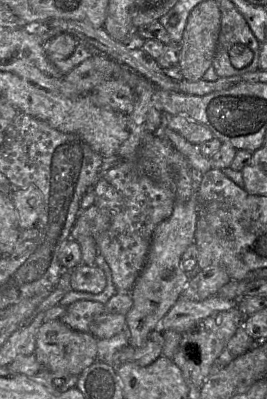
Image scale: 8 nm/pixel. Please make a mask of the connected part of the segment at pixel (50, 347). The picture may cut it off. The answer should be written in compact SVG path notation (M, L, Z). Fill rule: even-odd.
M61 320L44 321L37 334L34 355L39 363L56 375L79 376L98 360L98 339L90 333L70 328Z

